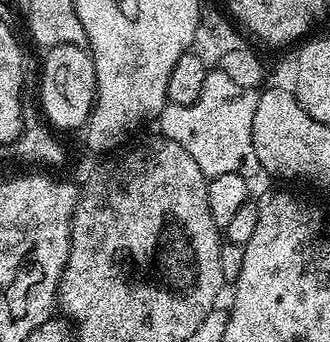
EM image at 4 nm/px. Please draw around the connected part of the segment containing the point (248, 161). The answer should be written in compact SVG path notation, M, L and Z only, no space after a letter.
M210 69L194 103L186 105L169 102L164 106L158 118L159 132L178 143L210 179L226 174L254 177L254 174L261 172L253 145L258 97L257 90L239 86L223 70Z

